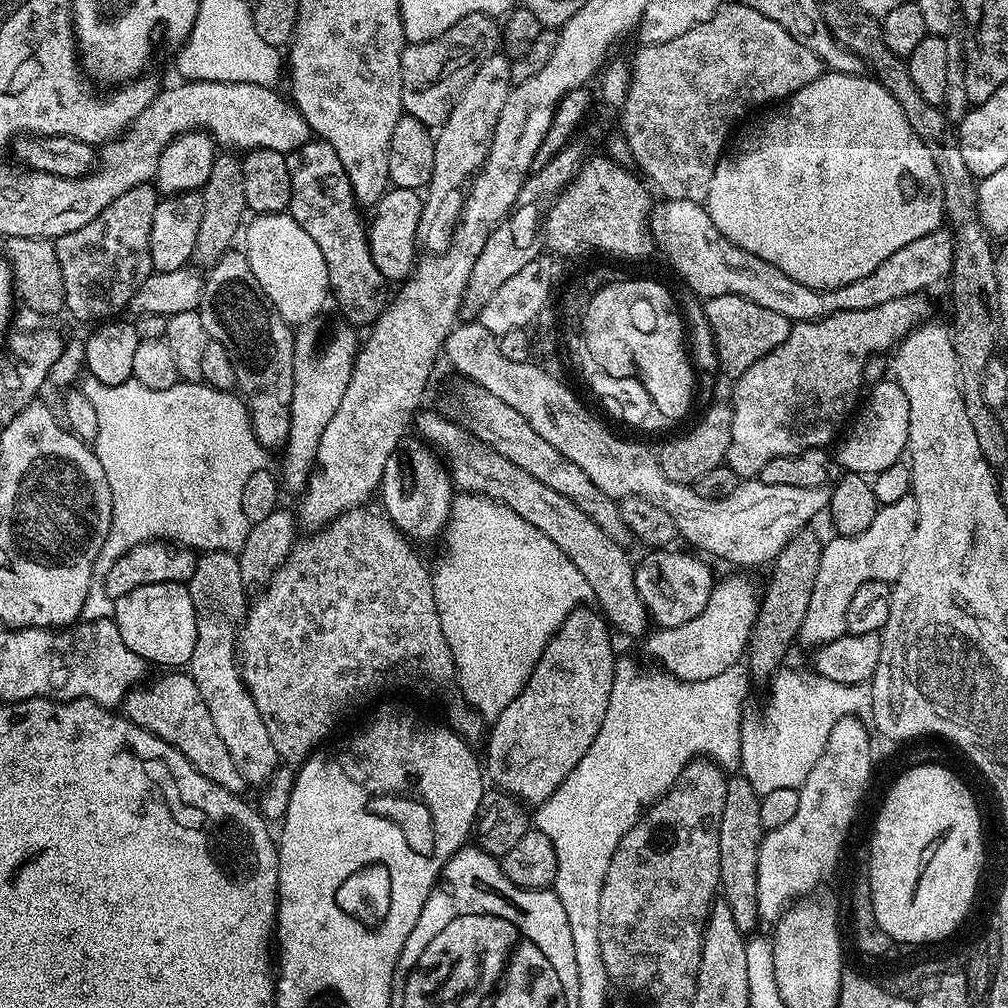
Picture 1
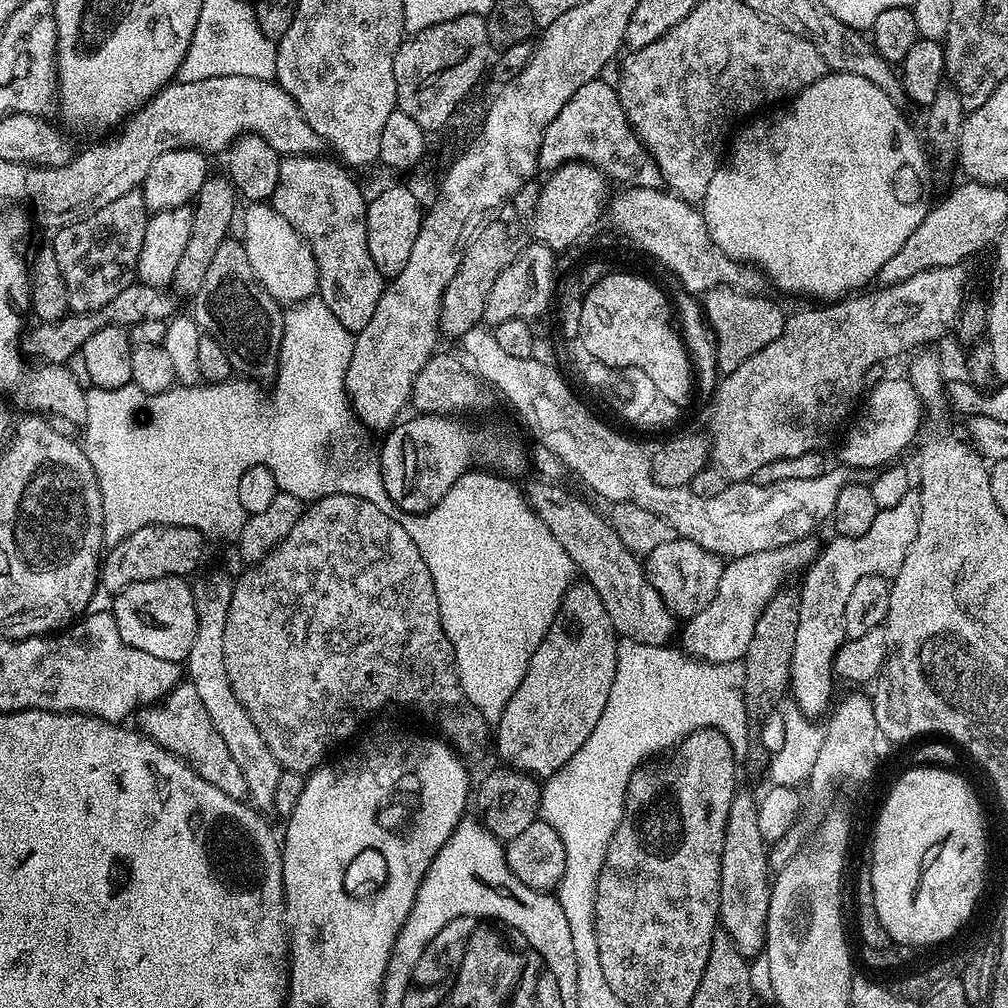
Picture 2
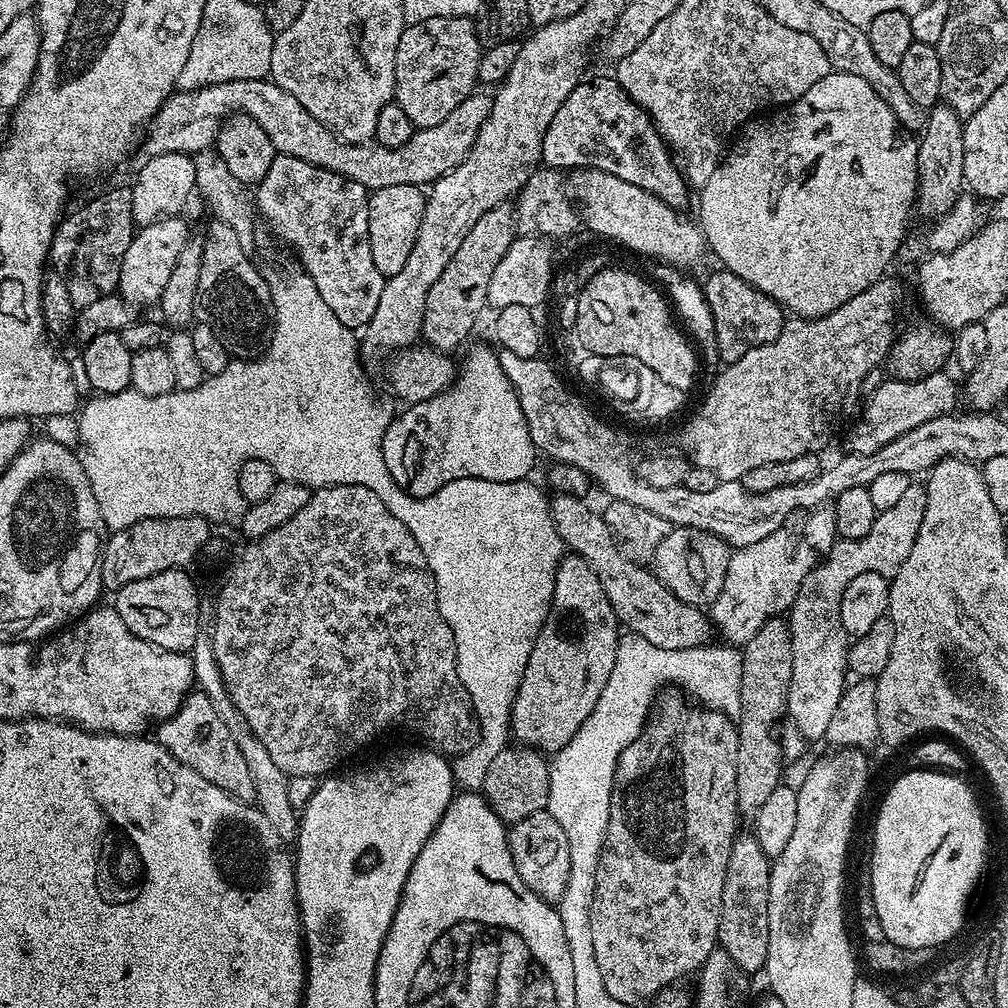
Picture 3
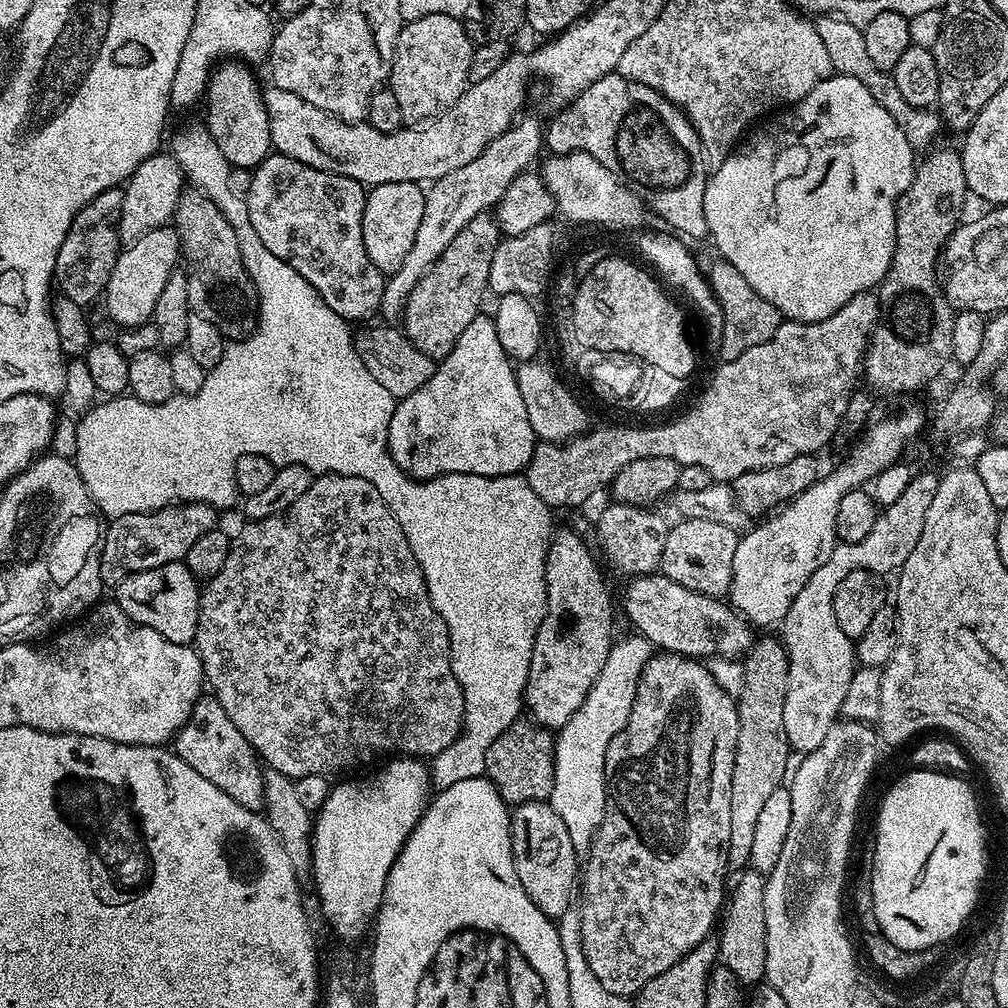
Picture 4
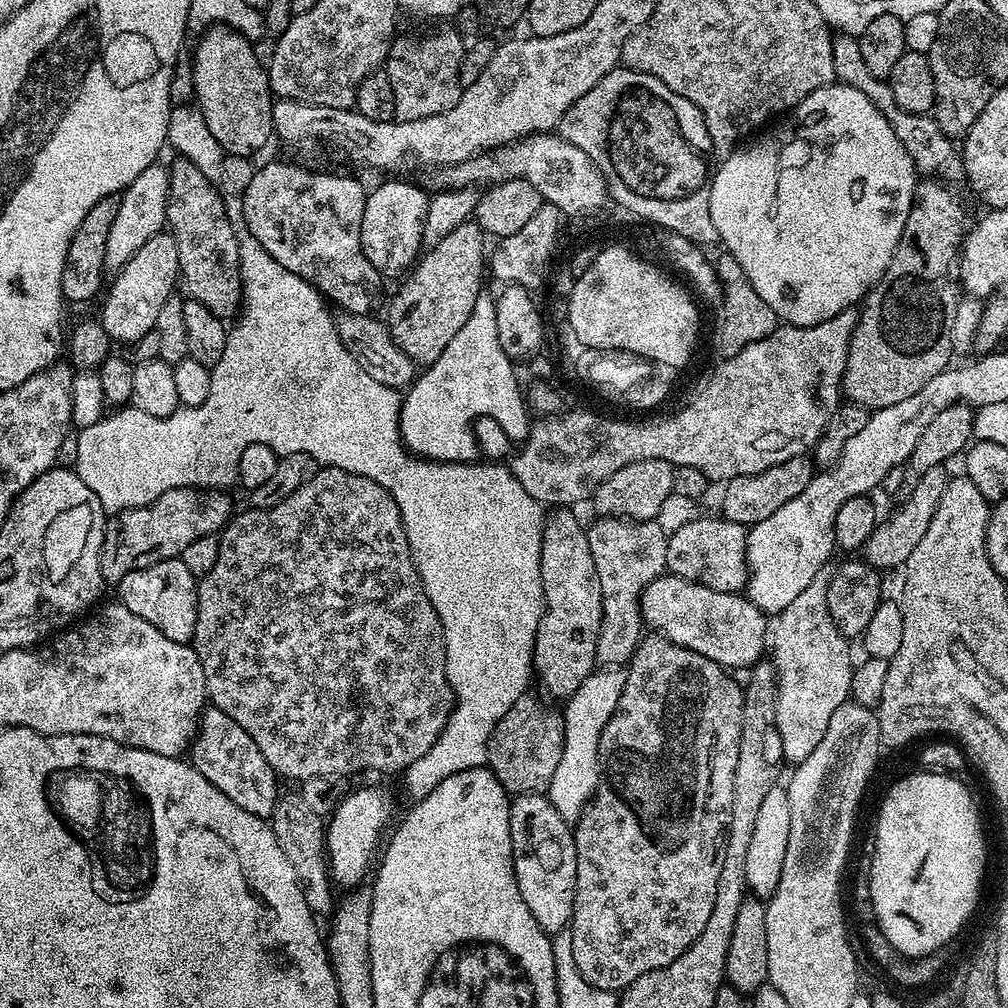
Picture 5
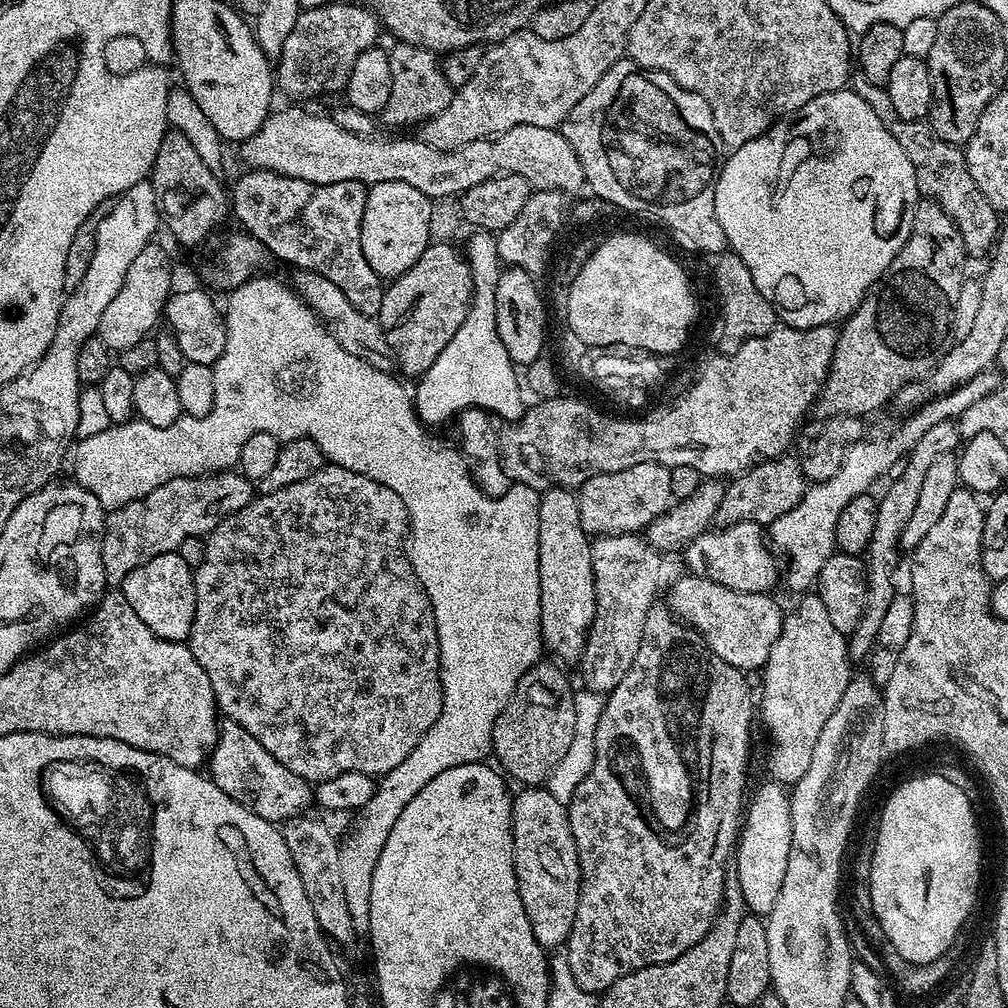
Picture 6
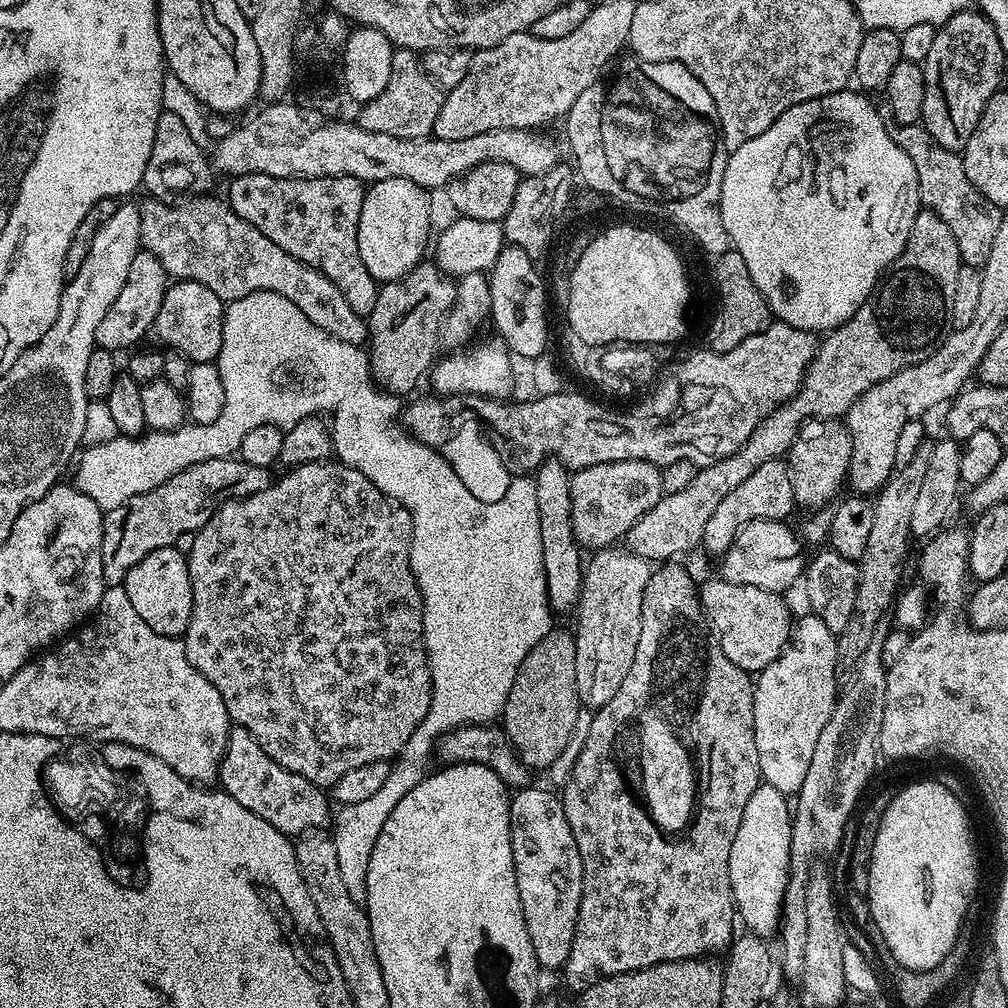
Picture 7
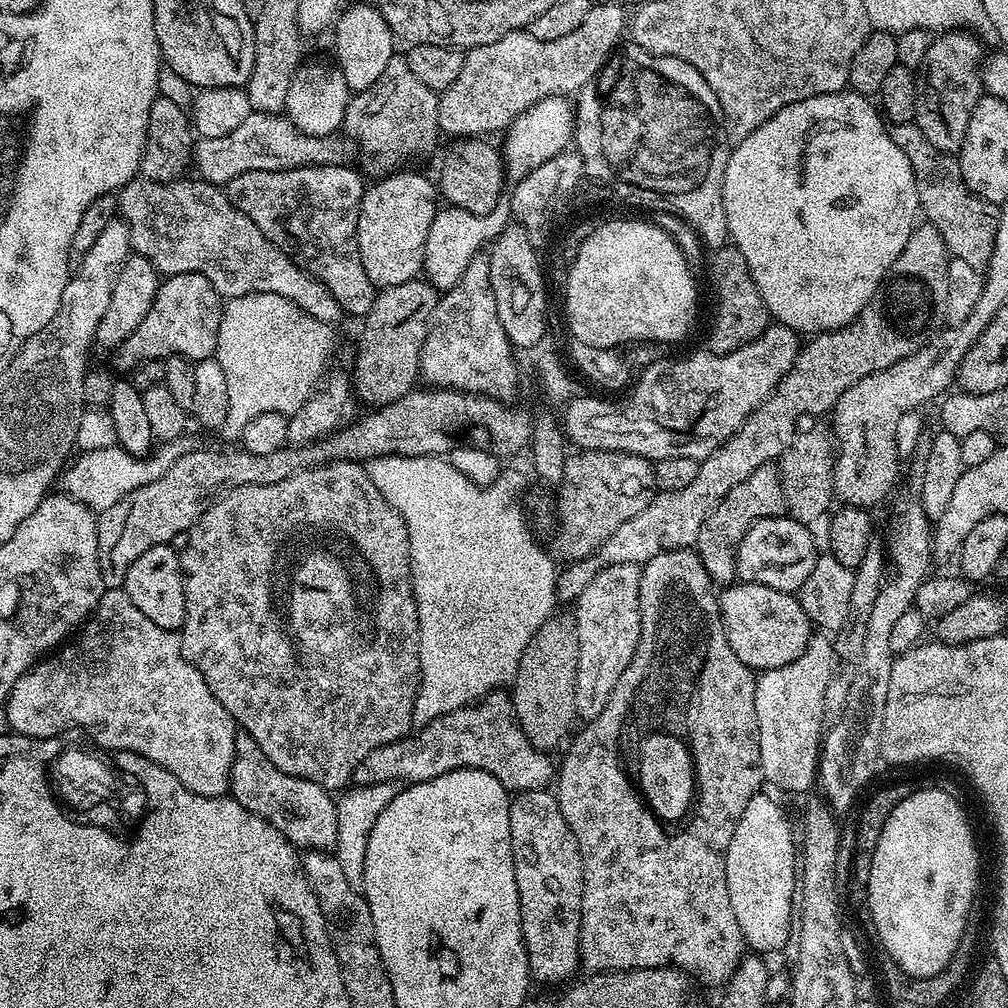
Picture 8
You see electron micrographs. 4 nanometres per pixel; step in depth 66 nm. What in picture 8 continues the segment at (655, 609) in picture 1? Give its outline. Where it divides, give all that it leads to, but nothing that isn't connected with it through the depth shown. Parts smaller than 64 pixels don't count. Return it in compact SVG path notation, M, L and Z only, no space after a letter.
M767 516L746 530L746 538L736 551L736 575L745 584L761 584L774 590L799 593L802 582L814 570L818 555L813 529L807 524L799 524L791 516Z

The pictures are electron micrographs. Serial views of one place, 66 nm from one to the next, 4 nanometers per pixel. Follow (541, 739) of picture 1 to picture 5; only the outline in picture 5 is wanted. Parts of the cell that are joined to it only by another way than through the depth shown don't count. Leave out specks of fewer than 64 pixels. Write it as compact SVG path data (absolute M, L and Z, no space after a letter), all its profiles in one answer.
M556 506L545 515L542 530L542 590L544 591L544 613L538 622L536 645L532 655L532 670L535 679L552 696L571 698L586 682L586 678L597 667L596 647L602 626L602 582L598 582L598 570L594 566L594 554L590 554L588 529L568 506Z

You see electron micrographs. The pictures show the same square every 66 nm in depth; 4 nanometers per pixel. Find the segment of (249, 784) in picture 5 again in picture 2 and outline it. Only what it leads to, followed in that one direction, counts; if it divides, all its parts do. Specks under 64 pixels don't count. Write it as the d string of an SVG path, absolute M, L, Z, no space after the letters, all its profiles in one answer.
M187 682L177 684L163 700L141 707L135 713L135 720L135 727L139 731L184 761L199 776L206 778L210 786L218 786L222 794L230 794L230 798L235 800L244 800L249 795L242 769L239 768L238 762L234 762L226 742L222 742L222 734L218 734L214 722L210 722L210 714L206 714L206 706L202 706L202 697L198 695L198 690L194 690L192 684Z

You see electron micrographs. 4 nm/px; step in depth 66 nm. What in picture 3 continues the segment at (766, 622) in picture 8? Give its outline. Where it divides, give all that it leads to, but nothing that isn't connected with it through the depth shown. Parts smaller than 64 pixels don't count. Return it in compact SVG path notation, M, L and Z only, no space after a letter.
M553 495L550 507L554 530L558 530L565 549L581 556L586 566L598 574L598 582L602 582L602 590L606 590L610 606L614 606L617 621L627 631L646 638L646 642L653 646L662 646L662 650L686 650L709 643L714 636L714 625L705 609L682 602L656 577L655 572L643 563L625 558L616 545L616 539L610 534L603 515L597 509L595 512L586 501L578 496Z

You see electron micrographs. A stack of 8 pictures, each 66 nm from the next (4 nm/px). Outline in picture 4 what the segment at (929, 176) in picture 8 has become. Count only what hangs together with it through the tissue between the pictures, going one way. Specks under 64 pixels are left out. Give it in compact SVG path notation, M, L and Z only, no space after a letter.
M831 14L817 15L814 23L818 30L818 38L822 38L822 42L826 45L826 54L830 54L833 73L858 78L858 82L862 82L862 86L866 86L866 90L870 90L870 94L874 94L878 106L882 106L882 110L886 110L890 114L890 118L894 118L894 122L898 122L898 130L902 130L902 134L906 134L906 142L910 142L913 150L931 149L939 141L936 139L940 136L940 128L942 129L942 117L939 111L932 108L910 106L910 102L906 102L906 98L898 90L898 86L894 86L892 73L878 70L878 66L874 66L874 62L868 57L866 38L861 25L852 24L841 16Z

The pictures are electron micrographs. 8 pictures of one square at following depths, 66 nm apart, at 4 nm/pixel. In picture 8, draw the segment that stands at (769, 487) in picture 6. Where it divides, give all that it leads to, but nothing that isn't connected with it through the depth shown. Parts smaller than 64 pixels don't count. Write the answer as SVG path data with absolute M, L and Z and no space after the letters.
M775 463L758 466L750 478L738 482L738 486L734 486L734 490L730 490L730 494L726 494L718 506L714 506L710 518L702 522L702 534L698 534L694 545L694 551L713 585L728 586L737 579L736 551L742 538L746 538L746 530L750 530L750 526L762 518L782 516L785 512L780 469Z

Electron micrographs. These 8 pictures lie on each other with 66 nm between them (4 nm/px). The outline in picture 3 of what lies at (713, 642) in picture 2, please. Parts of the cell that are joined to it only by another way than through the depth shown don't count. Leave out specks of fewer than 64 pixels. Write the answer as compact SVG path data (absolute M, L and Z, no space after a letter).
M821 506L790 517L782 527L774 530L774 534L766 534L766 538L762 538L760 542L750 542L750 546L735 549L726 570L726 582L722 582L722 590L710 606L710 619L719 637L721 634L723 641L743 646L768 620L787 613L802 582L806 582L806 574L819 566L828 551L836 545L837 539L834 510L831 506Z

